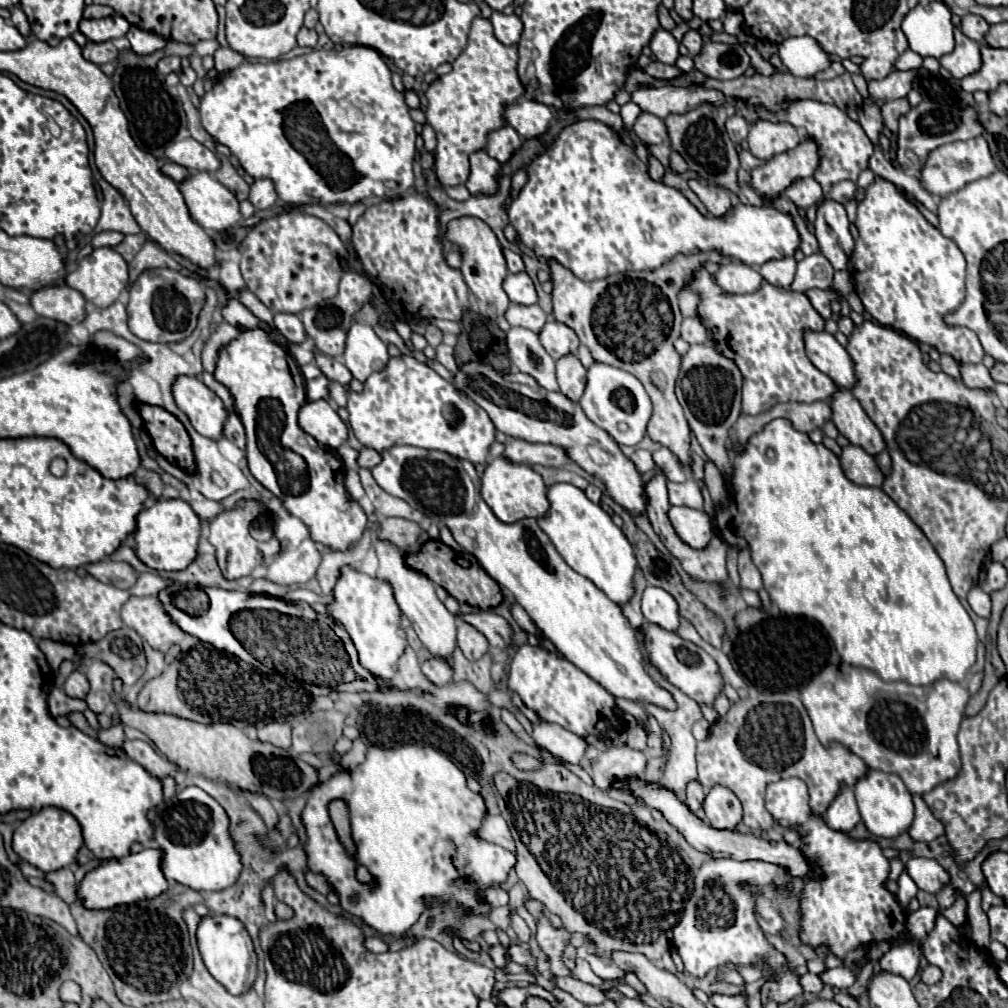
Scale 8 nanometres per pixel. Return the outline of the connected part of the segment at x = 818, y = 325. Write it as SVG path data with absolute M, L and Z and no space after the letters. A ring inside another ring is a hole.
M706 268L696 270L692 282L686 290L696 290L702 296L698 314L706 320L712 344L728 358L732 358L742 376L742 412L744 414L760 414L770 410L778 402L816 402L830 400L836 392L836 384L820 372L804 354L802 330L824 330L824 320L812 306L808 306L808 298L802 292L792 292L784 288L776 288L768 282L760 286L754 294L728 294L718 284L712 282Z

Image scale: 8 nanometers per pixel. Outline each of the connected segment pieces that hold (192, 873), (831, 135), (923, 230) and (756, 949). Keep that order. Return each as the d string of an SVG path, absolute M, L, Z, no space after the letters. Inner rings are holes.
M188 786L152 812L150 820L156 826L154 840L164 850L162 872L170 882L180 882L188 888L210 892L232 886L240 872L242 862L236 844L230 836L230 818L226 810L202 788Z
M802 100L802 102L794 102L790 104L786 110L782 112L760 112L760 110L752 110L746 104L738 104L738 114L742 114L748 122L756 122L760 118L768 118L772 122L780 122L786 120L790 124L794 124L796 128L806 128L806 136L812 136L818 142L820 148L820 166L814 174L814 178L820 182L820 186L826 190L832 184L838 184L842 180L856 180L858 174L862 170L868 168L868 158L874 152L872 142L868 140L866 132L862 130L862 126L854 120L848 118L848 114L836 106L828 106L822 102L814 102L814 100Z
M876 176L876 180L866 188L864 200L858 204L856 214L856 228L860 232L860 238L854 246L854 290L860 296L864 308L872 314L876 322L882 326L890 326L906 336L910 336L916 342L926 342L930 346L936 346L940 354L954 356L960 364L964 362L982 362L984 350L978 340L978 336L964 326L948 326L944 322L944 316L954 312L966 296L964 288L964 276L966 276L966 260L960 248L954 240L940 234L938 228L934 228L922 212L910 204L890 180L884 180Z
M712 858L708 862L704 862L704 866L698 870L698 874L694 876L694 892L692 896L686 900L684 904L684 914L680 918L680 922L674 926L674 946L680 952L680 958L684 962L684 968L692 974L702 978L708 970L718 968L726 962L736 962L738 966L746 966L746 964L754 964L758 960L766 962L766 970L768 968L782 968L786 964L786 958L782 954L778 954L768 940L764 938L764 932L760 930L756 916L754 916L754 898L752 894L748 894L740 882L752 882L754 886L766 886L770 882L778 884L778 886L790 886L788 884L788 874L770 862L762 862L762 860L732 860L732 858Z

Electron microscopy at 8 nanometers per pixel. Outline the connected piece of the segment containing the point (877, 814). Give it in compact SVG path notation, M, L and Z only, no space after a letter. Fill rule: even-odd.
M870 768L862 778L856 780L854 794L856 794L858 808L860 808L860 816L866 824L866 828L874 836L894 838L894 836L898 836L910 828L912 818L914 818L912 794L908 792L908 788L904 786L904 782L898 774L890 774L890 772Z

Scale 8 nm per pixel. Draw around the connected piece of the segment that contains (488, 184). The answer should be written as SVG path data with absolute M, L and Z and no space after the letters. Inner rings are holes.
M476 150L470 154L470 176L466 188L470 194L494 194L498 188L498 168L500 162L490 158L486 150Z

